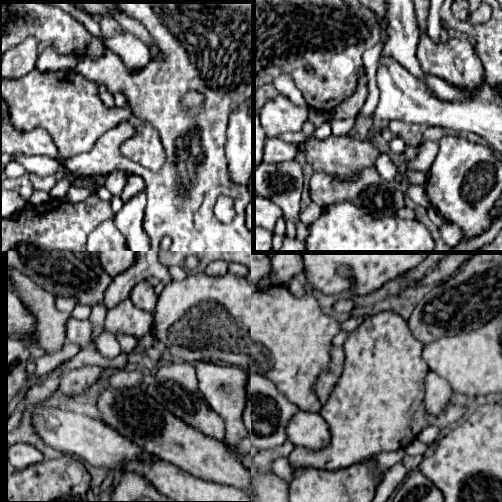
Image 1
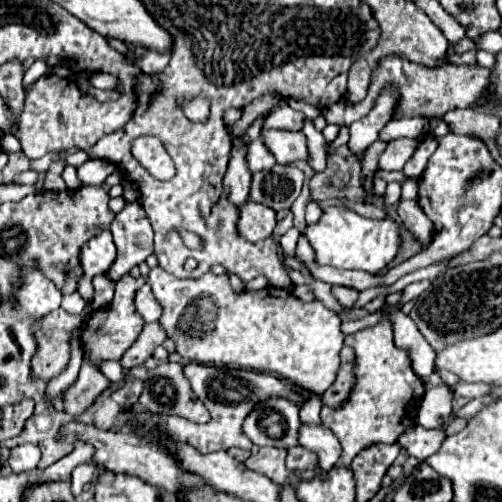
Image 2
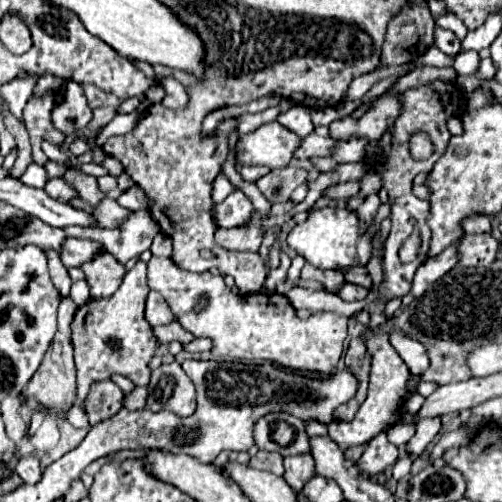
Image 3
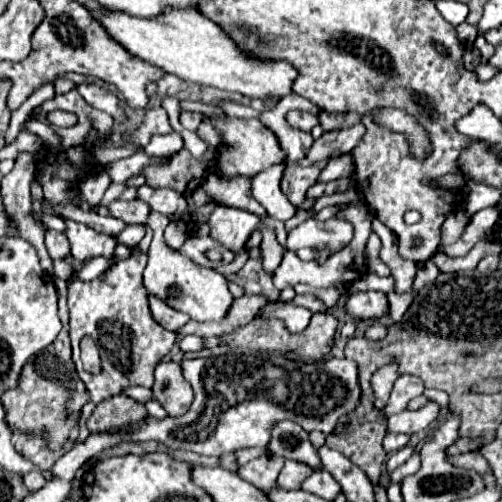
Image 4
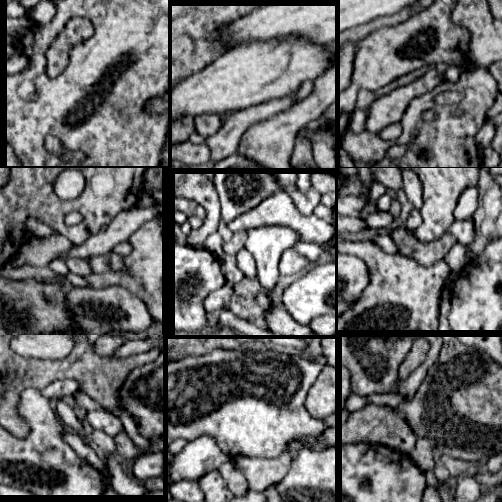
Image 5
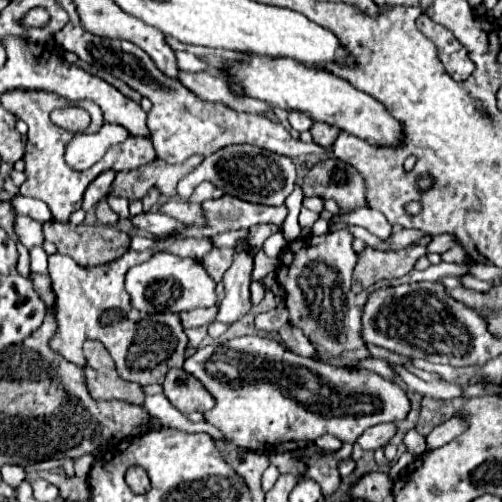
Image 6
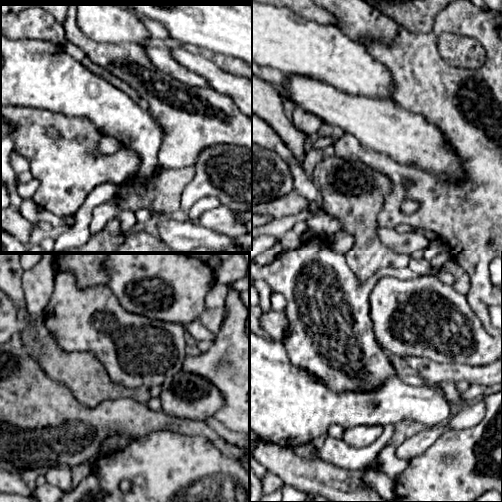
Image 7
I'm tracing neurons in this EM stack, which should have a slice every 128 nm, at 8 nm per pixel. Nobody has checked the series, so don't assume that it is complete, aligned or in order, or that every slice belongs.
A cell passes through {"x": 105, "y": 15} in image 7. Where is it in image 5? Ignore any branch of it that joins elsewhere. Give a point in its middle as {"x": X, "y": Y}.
{"x": 270, "y": 143}

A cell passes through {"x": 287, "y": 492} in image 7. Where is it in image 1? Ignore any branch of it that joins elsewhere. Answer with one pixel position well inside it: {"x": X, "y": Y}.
{"x": 335, "y": 501}

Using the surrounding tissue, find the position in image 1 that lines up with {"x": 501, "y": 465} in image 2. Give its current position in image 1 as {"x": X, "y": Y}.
{"x": 501, "y": 468}

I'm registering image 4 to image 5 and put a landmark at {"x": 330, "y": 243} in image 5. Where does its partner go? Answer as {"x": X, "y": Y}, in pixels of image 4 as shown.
{"x": 178, "y": 236}

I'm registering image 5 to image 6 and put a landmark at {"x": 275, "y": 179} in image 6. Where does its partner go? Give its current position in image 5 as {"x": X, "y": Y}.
{"x": 233, "y": 186}

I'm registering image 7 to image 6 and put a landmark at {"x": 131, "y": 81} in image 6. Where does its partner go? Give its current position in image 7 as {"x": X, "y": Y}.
{"x": 133, "y": 87}

